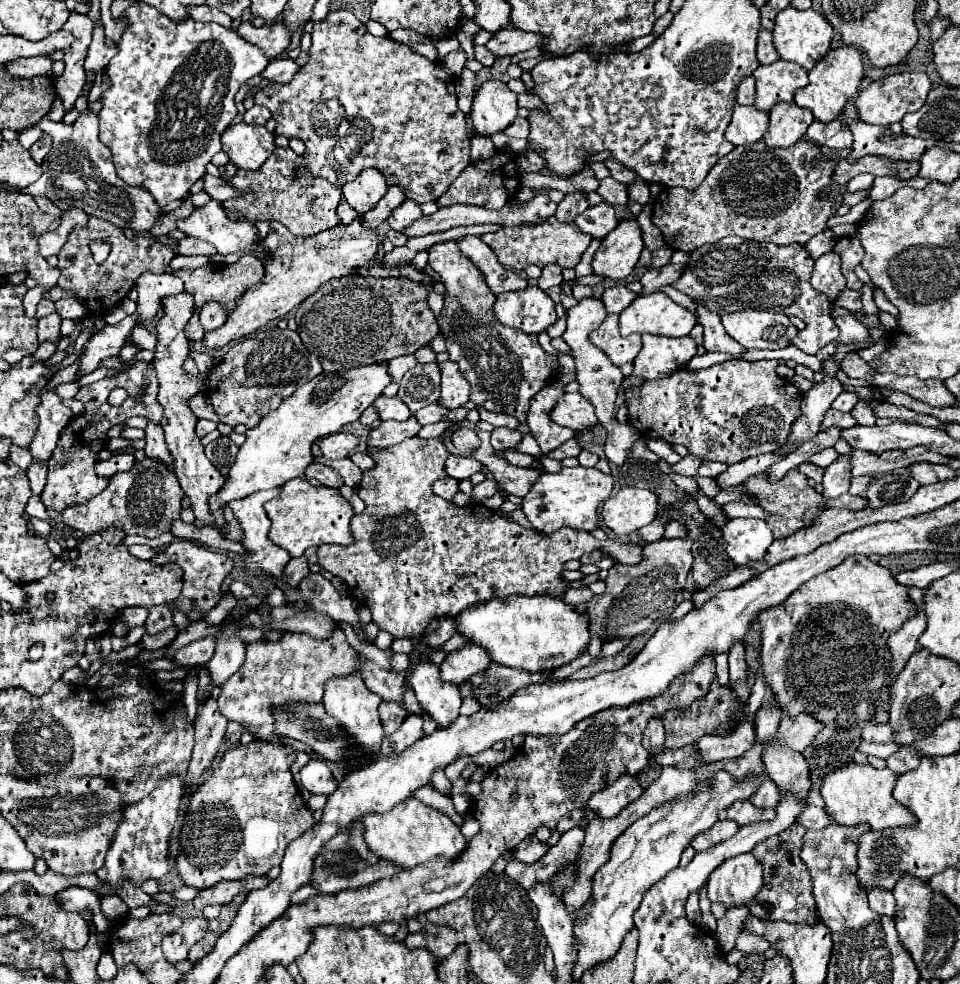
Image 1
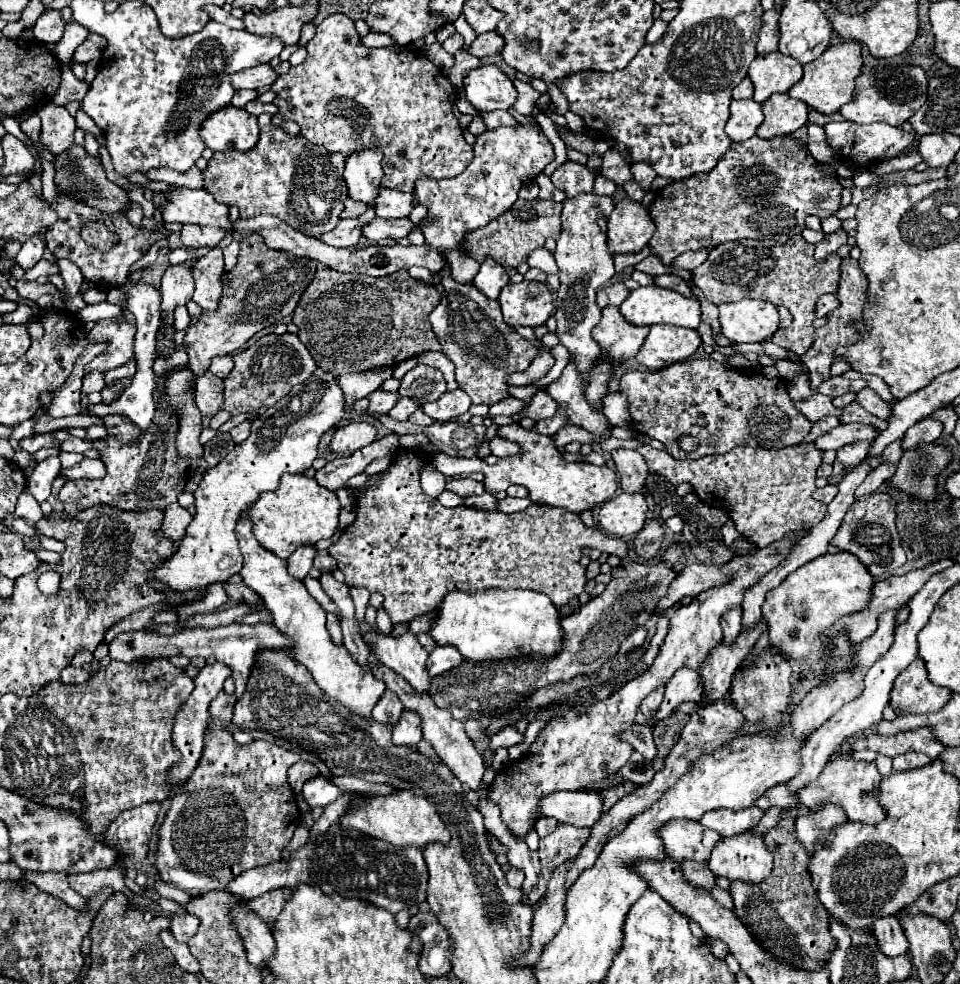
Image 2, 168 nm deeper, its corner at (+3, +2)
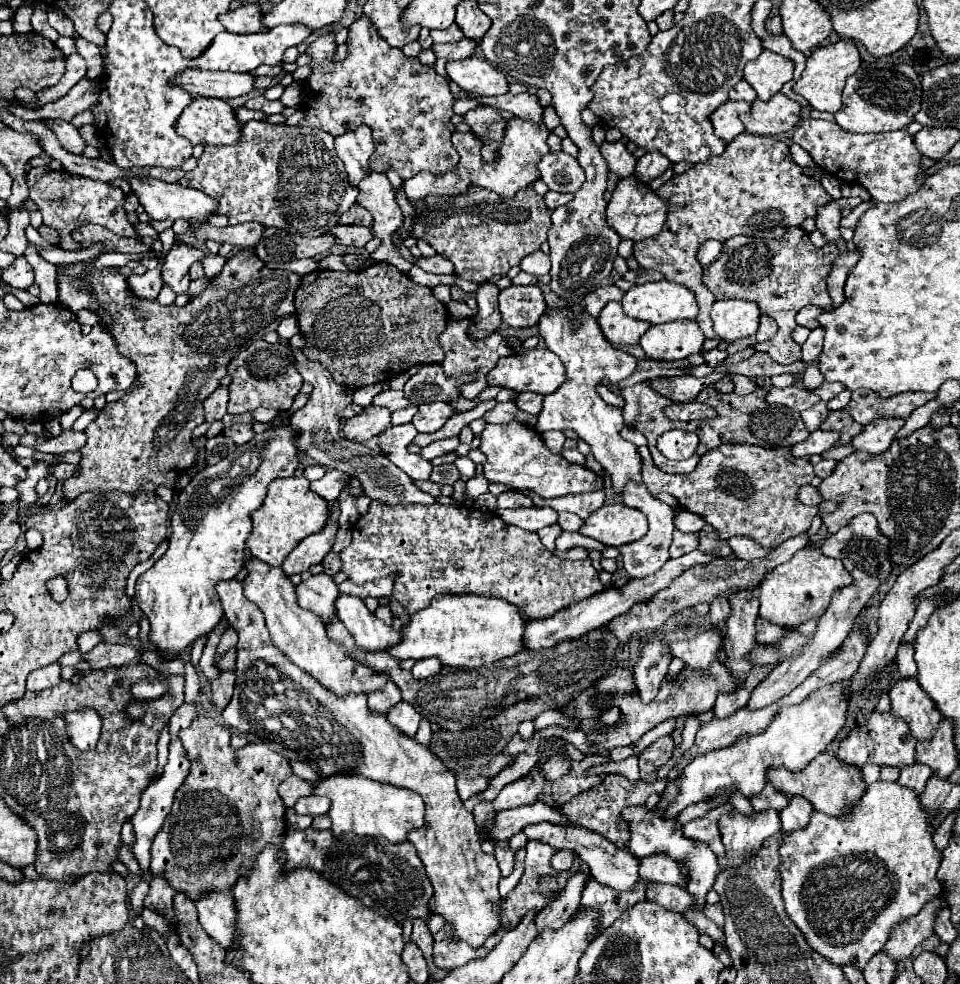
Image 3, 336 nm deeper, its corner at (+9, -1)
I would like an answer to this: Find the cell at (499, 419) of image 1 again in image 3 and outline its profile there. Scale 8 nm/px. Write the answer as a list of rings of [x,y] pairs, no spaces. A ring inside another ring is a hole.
[[[526,391],[526,393],[520,393],[516,405],[518,405],[522,411],[530,413],[530,415],[538,415],[540,409],[542,409],[542,401],[544,401],[544,395],[540,395],[540,393],[528,393],[528,391]]]

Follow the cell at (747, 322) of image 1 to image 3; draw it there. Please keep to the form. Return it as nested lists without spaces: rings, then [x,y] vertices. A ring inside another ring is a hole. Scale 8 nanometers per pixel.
[[[724,299],[712,305],[710,313],[714,321],[714,331],[724,341],[736,341],[750,337],[758,331],[760,311],[752,301],[742,299]]]

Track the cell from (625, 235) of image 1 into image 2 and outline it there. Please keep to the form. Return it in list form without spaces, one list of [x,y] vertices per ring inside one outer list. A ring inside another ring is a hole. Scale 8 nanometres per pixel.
[[[624,198],[610,214],[608,250],[610,254],[636,254],[654,234],[654,224],[648,210],[640,202]]]

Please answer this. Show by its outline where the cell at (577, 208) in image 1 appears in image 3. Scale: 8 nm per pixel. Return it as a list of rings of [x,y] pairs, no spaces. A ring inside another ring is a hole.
[[[550,151],[548,157],[538,163],[538,171],[540,179],[558,193],[576,193],[586,179],[584,169],[578,165],[578,161],[564,151]]]

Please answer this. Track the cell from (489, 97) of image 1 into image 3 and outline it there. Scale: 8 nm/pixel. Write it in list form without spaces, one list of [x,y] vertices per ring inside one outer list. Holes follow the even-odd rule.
[[[474,55],[468,57],[468,61],[448,61],[446,73],[462,91],[478,93],[484,97],[508,93],[506,75],[492,67],[488,61]]]

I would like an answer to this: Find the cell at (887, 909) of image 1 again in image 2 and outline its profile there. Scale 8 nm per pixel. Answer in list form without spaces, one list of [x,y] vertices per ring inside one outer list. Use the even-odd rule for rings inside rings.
[[[896,916],[876,918],[874,920],[874,934],[876,934],[878,944],[886,956],[898,956],[898,954],[908,952],[908,942],[906,942],[906,936],[904,936]]]

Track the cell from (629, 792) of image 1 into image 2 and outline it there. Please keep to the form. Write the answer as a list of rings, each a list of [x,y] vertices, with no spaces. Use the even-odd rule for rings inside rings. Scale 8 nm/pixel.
[[[562,790],[540,802],[540,816],[552,816],[560,822],[570,822],[578,828],[594,826],[602,816],[600,790]]]

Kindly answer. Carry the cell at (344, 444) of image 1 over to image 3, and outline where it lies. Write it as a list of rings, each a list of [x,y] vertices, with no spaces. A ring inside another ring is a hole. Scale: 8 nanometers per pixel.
[[[368,405],[368,407],[364,407],[362,413],[358,413],[356,417],[346,421],[344,437],[350,441],[356,441],[356,443],[364,443],[390,427],[390,415],[392,415],[390,409],[384,409],[378,405]]]

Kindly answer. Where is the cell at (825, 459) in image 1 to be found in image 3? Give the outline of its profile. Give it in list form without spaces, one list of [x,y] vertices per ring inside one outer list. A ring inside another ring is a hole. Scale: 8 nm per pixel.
[[[726,443],[704,453],[696,469],[688,475],[662,473],[648,451],[640,447],[642,455],[642,479],[650,493],[670,493],[678,499],[680,507],[700,515],[716,527],[722,539],[734,535],[746,535],[770,549],[782,541],[800,535],[810,529],[812,517],[818,507],[806,507],[796,499],[796,491],[814,479],[814,469],[808,457],[792,457],[788,447],[764,449],[748,443]]]

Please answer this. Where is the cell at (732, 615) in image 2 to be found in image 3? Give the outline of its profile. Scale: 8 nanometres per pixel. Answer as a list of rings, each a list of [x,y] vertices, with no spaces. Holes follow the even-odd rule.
[[[716,597],[716,601],[712,601],[712,605],[710,605],[710,621],[712,621],[712,625],[718,627],[720,623],[724,623],[728,619],[728,613],[730,613],[728,599]]]

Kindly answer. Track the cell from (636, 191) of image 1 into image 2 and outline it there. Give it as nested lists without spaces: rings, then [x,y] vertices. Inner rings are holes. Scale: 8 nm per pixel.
[[[634,162],[634,164],[630,166],[630,170],[632,170],[632,174],[634,174],[636,184],[640,184],[640,188],[642,188],[644,192],[648,192],[652,180],[656,178],[656,172],[652,170],[652,166],[646,164],[646,162]]]

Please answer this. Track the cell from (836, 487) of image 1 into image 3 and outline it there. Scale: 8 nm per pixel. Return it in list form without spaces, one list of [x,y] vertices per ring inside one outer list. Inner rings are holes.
[[[880,417],[878,421],[872,421],[870,425],[866,425],[862,429],[860,435],[854,437],[852,445],[856,449],[862,449],[862,451],[868,451],[868,453],[884,453],[896,433],[902,429],[904,425],[904,419],[886,419],[886,417]]]

